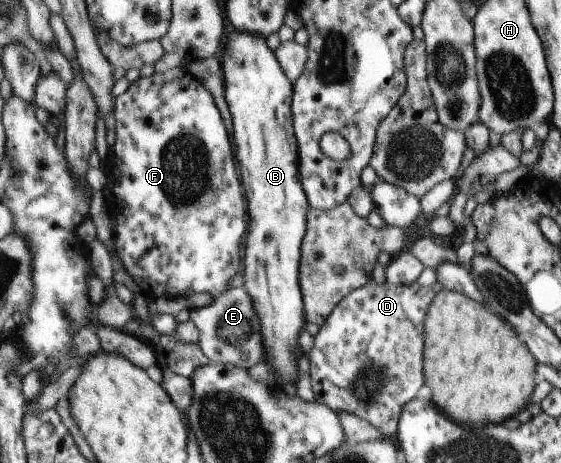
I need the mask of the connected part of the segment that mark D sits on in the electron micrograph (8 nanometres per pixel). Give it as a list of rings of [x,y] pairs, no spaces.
[[[371,280],[366,286],[362,286],[362,288],[354,290],[354,292],[344,297],[342,302],[334,309],[334,312],[327,318],[326,322],[319,328],[317,334],[314,336],[314,348],[308,354],[310,362],[309,374],[311,376],[314,400],[326,404],[326,406],[329,406],[334,411],[348,410],[348,412],[354,412],[358,418],[362,418],[362,420],[366,420],[366,422],[375,426],[384,436],[396,438],[402,411],[409,402],[417,398],[418,390],[424,386],[424,320],[429,315],[430,304],[433,303],[436,295],[437,293],[431,287],[420,286],[418,282],[394,286],[394,284],[386,282],[376,284]]]

